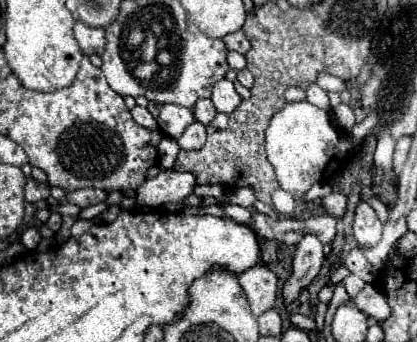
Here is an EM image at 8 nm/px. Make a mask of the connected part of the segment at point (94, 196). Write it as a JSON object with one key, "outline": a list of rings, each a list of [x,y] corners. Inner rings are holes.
{"outline":[[[78,189],[78,191],[70,191],[66,193],[66,201],[78,207],[88,207],[94,203],[100,203],[106,199],[106,193],[100,189]]]}

